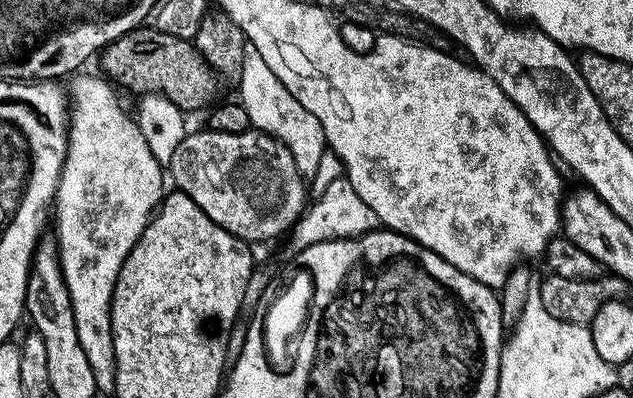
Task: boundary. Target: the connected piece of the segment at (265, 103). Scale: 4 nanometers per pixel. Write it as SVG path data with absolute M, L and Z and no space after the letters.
M245 42L243 47L244 61L242 75L238 82L240 88L239 104L246 109L253 128L257 132L276 137L294 156L295 166L305 180L310 181L318 171L319 160L327 152L327 141L322 125L314 115L306 111L302 103L298 102L290 91L283 86L282 81L274 75L274 71L263 62L262 55L253 44Z

